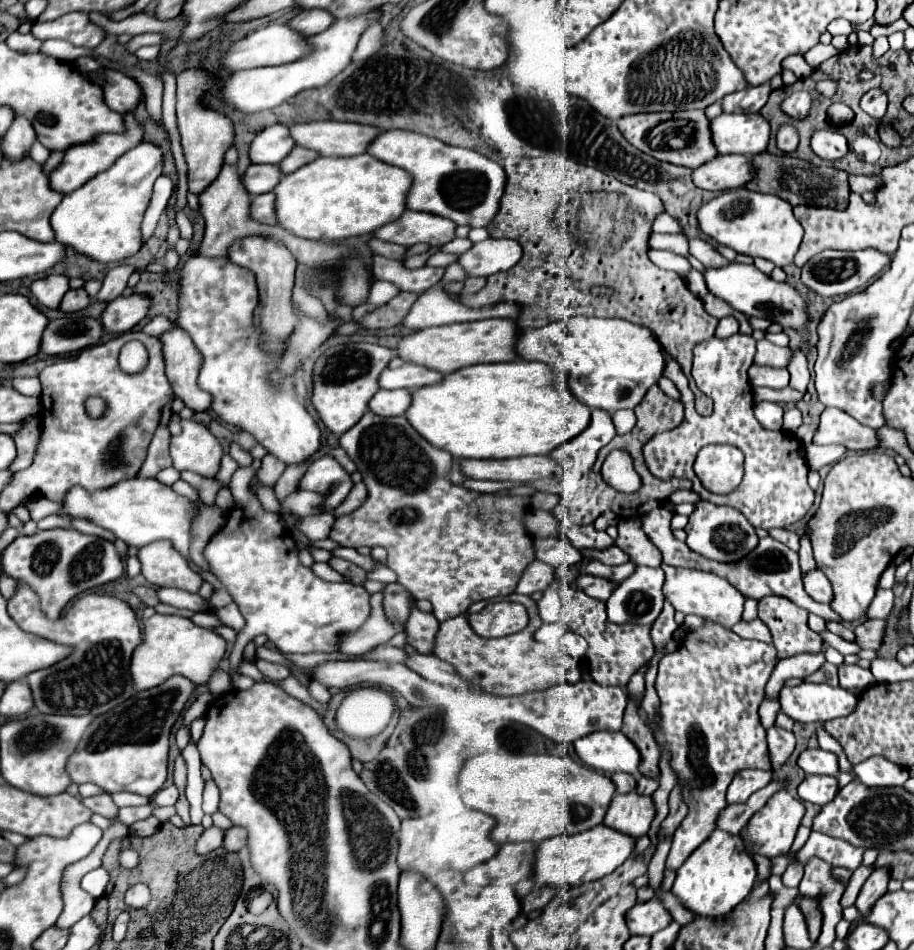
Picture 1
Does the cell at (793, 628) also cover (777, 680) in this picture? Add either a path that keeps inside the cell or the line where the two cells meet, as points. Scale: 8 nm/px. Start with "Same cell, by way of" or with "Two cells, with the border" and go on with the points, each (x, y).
Two cells, with the border (778, 659), (791, 657), (800, 653), (815, 653), (819, 652), (819, 650), (823, 650)

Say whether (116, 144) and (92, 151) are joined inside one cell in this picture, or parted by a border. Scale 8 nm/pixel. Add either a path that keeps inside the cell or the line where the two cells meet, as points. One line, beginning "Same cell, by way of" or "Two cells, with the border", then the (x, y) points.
Same cell, by way of (105, 147)

